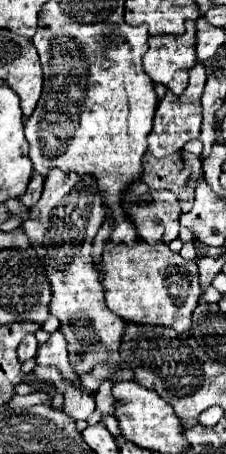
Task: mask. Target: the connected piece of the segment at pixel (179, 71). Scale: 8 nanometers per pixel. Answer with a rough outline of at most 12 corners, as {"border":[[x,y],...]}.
{"border":[[195,22],[181,36],[151,36],[143,70],[173,94],[187,88]]}

